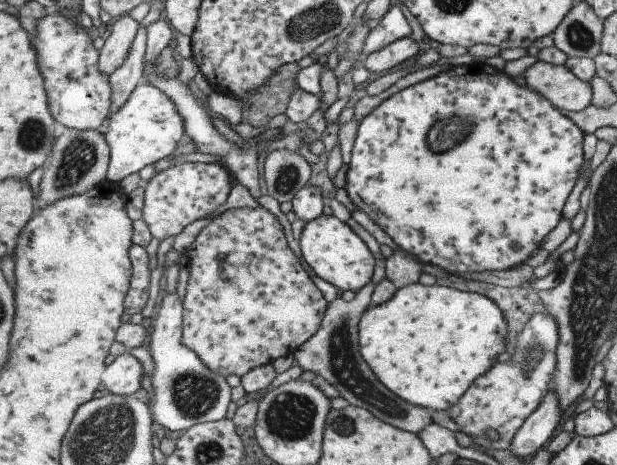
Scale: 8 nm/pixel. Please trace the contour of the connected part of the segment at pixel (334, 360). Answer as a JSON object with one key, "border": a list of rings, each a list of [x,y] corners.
{"border":[[[370,282],[367,283],[361,290],[355,292],[354,298],[348,302],[337,296],[334,300],[326,303],[319,328],[298,346],[291,358],[295,358],[298,366],[304,371],[311,370],[321,376],[325,382],[331,384],[352,407],[365,409],[381,422],[416,434],[431,422],[431,412],[421,407],[415,407],[389,392],[377,380],[360,355],[358,322],[361,315],[370,306],[373,287]]]}

